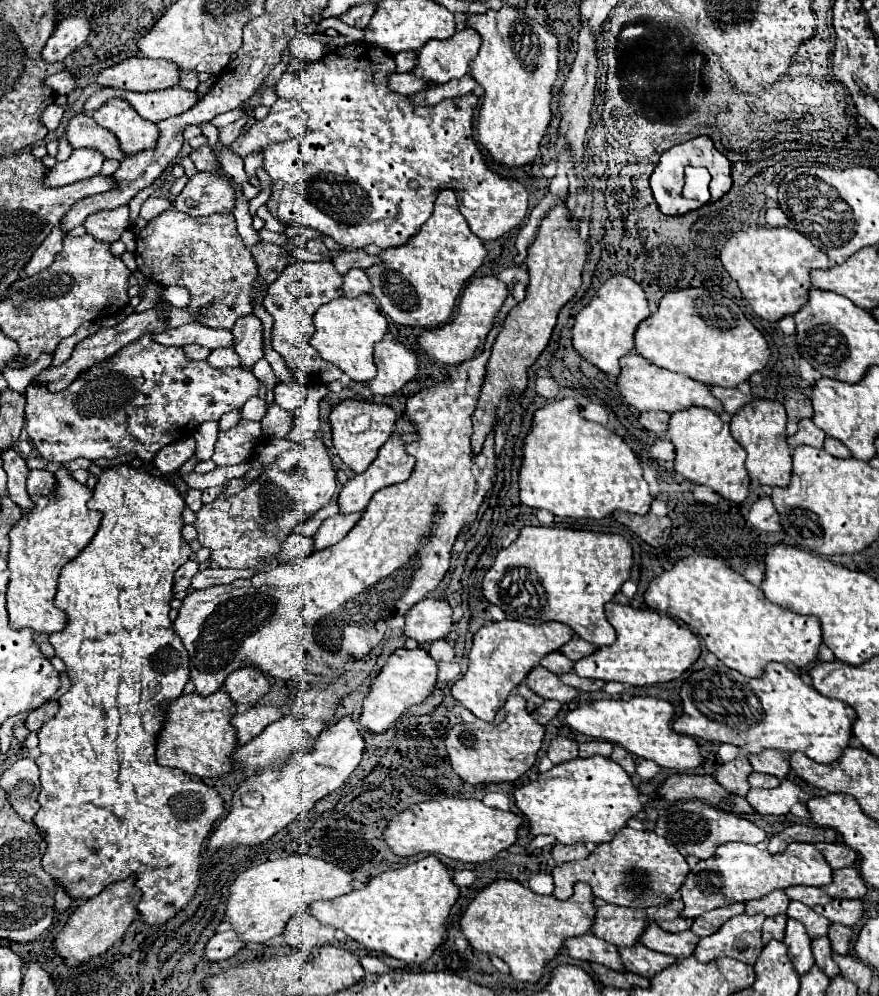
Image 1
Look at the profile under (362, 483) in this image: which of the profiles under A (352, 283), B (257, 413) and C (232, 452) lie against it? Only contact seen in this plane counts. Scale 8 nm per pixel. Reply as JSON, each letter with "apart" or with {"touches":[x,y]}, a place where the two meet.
{"A":"apart","B":"apart","C":"apart"}

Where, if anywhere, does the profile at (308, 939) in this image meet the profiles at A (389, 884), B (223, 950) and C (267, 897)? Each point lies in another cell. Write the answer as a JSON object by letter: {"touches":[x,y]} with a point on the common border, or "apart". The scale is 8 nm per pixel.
{"A":{"touches":[321,922]},"B":"apart","C":{"touches":[292,917]}}

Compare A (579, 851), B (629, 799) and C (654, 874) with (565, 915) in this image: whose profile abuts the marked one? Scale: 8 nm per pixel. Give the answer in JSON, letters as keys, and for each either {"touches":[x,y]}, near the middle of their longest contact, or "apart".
{"A":"apart","B":"apart","C":{"touches":[572,890]}}

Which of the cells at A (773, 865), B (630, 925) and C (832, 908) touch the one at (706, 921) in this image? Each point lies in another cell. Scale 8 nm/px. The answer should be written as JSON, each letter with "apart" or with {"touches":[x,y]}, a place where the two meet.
{"A":{"touches":[718,907]},"B":"apart","C":"apart"}

